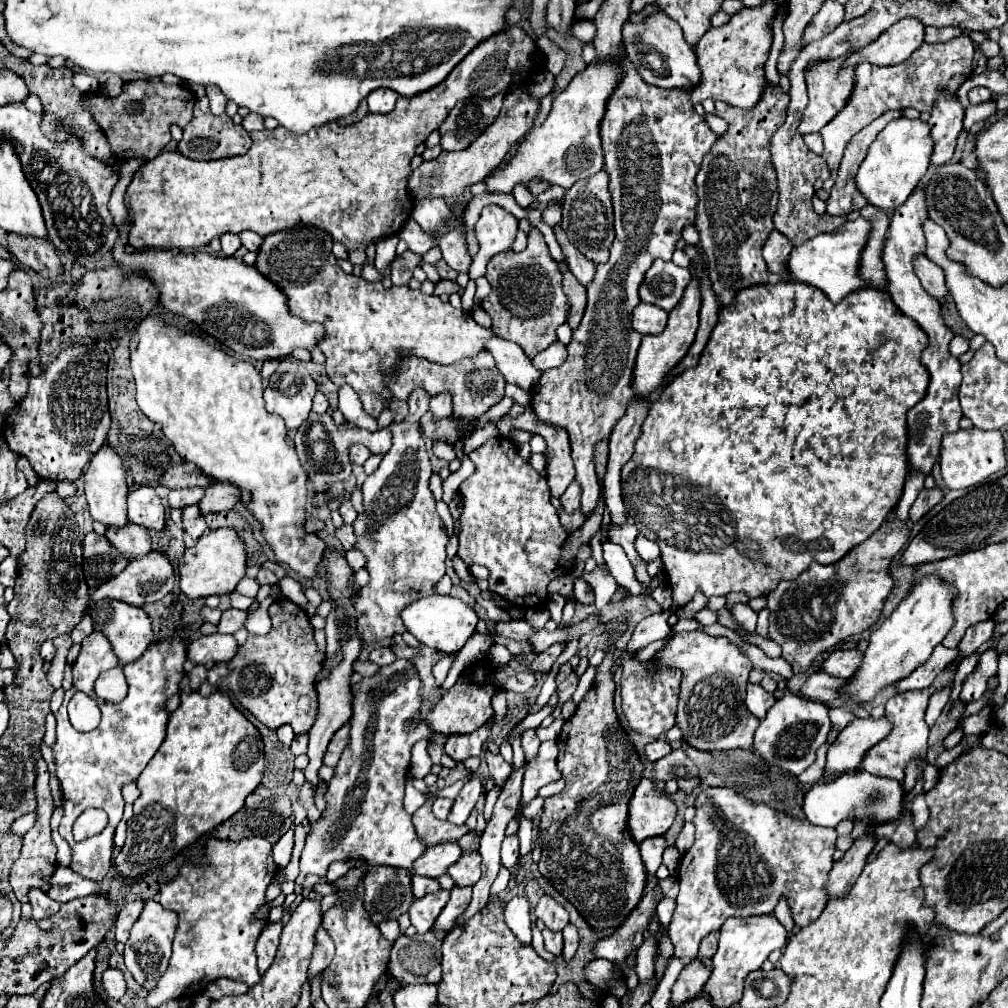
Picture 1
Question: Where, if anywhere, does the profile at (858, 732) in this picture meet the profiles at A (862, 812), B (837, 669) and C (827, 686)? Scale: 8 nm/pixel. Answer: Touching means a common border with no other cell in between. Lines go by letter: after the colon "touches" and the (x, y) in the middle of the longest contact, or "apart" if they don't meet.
A: touches (851, 771)
B: apart
C: apart

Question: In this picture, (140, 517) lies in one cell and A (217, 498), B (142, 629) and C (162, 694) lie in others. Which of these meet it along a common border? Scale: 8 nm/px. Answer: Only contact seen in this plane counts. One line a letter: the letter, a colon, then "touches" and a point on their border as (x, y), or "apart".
A: apart
B: apart
C: apart

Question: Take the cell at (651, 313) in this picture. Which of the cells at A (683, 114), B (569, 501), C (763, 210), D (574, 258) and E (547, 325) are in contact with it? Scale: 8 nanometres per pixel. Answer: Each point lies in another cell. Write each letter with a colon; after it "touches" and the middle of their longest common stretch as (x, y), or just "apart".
A: touches (631, 324)
B: apart
C: apart
D: apart
E: apart

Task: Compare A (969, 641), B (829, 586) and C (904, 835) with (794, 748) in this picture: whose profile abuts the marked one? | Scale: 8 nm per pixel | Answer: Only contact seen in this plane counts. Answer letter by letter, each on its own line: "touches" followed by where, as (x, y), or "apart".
A: apart
B: apart
C: apart

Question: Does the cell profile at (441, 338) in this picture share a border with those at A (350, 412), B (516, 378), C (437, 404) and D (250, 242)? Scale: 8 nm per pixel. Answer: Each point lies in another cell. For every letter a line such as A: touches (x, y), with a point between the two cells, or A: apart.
A: touches (359, 399)
B: touches (487, 340)
C: apart
D: touches (262, 244)

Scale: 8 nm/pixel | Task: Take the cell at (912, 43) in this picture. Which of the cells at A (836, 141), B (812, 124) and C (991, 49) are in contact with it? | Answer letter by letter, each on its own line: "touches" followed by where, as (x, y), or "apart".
A: touches (890, 64)
B: touches (848, 57)
C: apart

